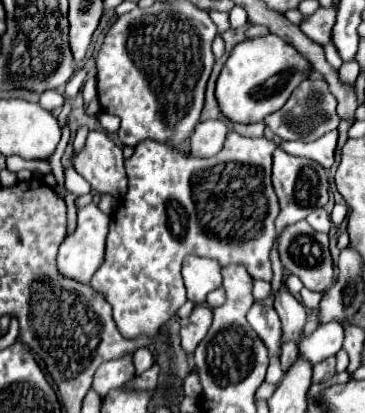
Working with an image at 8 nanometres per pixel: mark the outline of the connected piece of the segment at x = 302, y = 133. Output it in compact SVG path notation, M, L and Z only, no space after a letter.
M305 79L279 111L265 117L265 125L285 141L315 141L325 133L337 129L339 125L339 115L335 111L335 97L331 95L323 79L317 81Z

